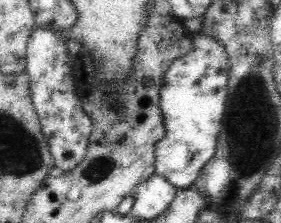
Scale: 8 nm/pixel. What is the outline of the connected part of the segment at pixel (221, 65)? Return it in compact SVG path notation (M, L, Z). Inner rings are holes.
M204 33L188 35L193 49L183 57L177 58L164 72L164 86L160 88L160 111L166 134L155 146L155 173L164 177L177 189L192 186L204 165L214 156L228 95L229 60L224 45Z

